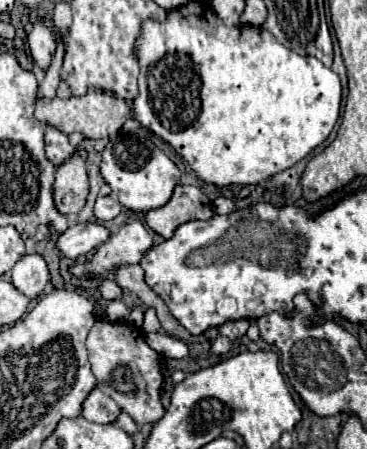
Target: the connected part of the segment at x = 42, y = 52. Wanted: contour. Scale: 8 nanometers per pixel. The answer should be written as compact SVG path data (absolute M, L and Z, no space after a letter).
M44 22L34 24L32 32L28 34L28 48L30 48L30 54L32 54L34 62L42 70L46 70L50 66L50 60L52 60L54 50L56 50L56 38Z

